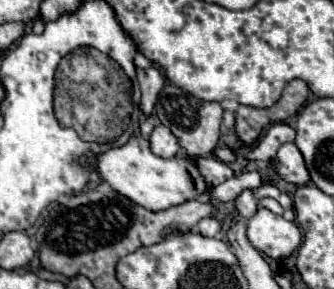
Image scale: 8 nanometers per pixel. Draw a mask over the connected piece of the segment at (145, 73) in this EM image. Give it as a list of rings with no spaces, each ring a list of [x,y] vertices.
[[[138,68],[138,82],[140,82],[140,90],[142,90],[142,102],[140,102],[140,110],[142,114],[150,116],[154,112],[154,104],[158,100],[158,92],[162,90],[166,78],[158,68],[146,68],[140,70]]]

